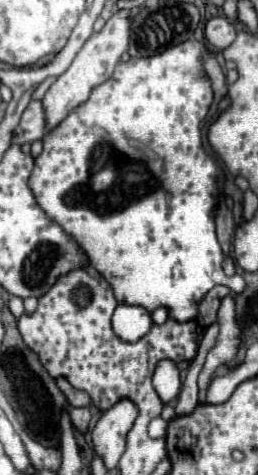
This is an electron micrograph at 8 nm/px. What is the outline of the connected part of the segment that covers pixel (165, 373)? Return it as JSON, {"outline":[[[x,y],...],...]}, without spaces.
{"outline":[[[163,359],[157,363],[155,373],[153,373],[153,387],[159,393],[163,403],[169,403],[179,395],[181,375],[179,375],[179,367],[175,361]]]}

